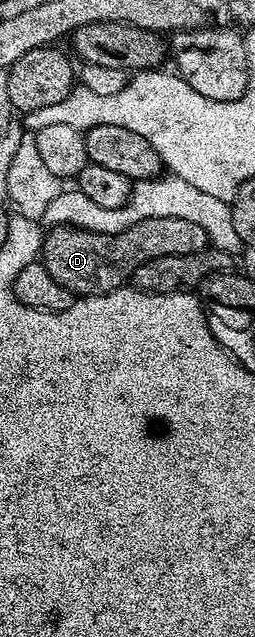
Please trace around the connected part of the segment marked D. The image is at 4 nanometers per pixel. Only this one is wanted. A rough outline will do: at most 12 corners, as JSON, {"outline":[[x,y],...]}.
{"outline":[[139,217],[51,229],[40,261],[75,295],[107,294],[160,256],[205,250],[200,224]]}

